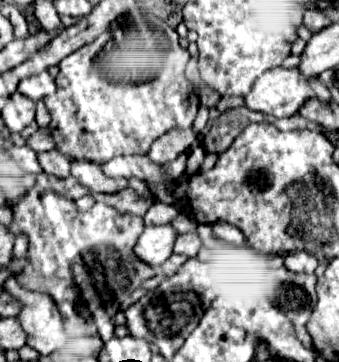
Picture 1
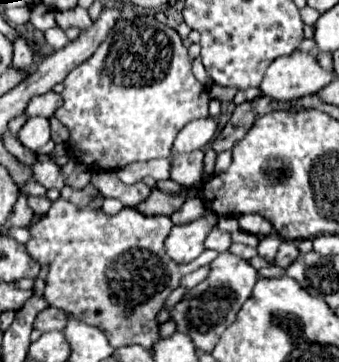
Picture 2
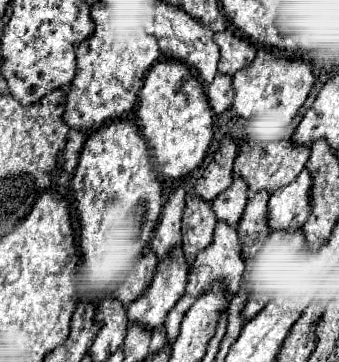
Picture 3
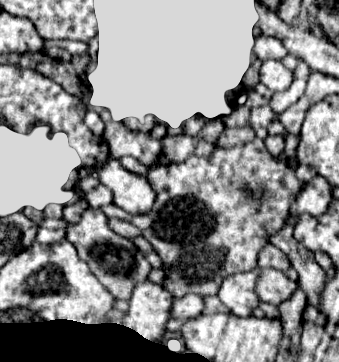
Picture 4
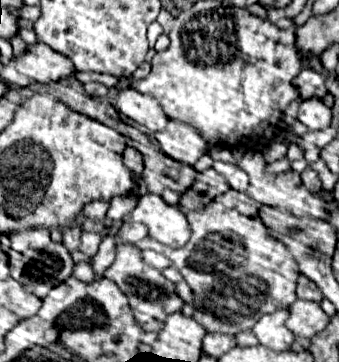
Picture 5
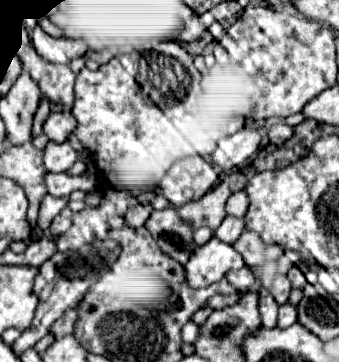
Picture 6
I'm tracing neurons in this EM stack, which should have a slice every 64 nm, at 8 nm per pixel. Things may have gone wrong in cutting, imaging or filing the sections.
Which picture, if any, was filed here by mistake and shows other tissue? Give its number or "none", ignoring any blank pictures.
3

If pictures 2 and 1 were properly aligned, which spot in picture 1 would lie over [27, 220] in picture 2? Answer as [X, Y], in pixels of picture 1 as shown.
[4, 201]

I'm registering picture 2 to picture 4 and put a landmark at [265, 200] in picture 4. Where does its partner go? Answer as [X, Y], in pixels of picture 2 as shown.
[58, 257]

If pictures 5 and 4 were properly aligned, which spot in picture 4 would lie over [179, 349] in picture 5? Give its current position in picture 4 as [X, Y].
[140, 314]

